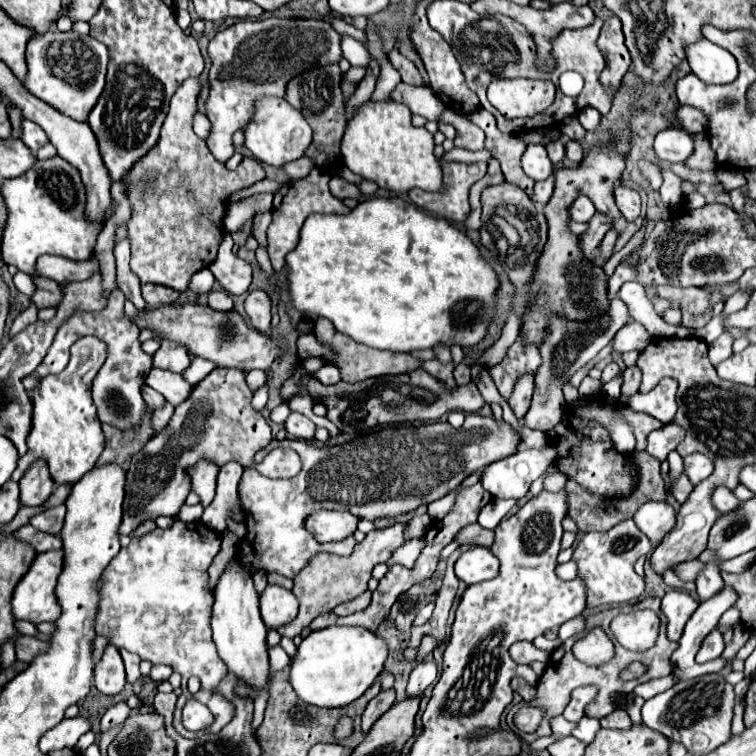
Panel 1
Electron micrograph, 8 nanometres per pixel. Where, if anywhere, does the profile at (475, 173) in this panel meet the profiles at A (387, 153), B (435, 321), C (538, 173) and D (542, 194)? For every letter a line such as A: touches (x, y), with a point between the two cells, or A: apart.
A: touches (434, 190)
B: touches (432, 213)
C: apart
D: apart

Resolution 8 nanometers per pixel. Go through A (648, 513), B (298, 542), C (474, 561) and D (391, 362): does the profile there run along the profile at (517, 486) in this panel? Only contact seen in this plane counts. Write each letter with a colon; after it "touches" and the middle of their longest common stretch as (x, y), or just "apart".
A: apart
B: touches (500, 458)
C: apart
D: apart

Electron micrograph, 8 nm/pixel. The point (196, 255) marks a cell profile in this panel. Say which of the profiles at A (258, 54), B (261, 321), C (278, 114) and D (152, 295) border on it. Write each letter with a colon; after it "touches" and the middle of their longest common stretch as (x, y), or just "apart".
A: touches (210, 151)
B: apart
C: touches (259, 160)
D: touches (162, 285)

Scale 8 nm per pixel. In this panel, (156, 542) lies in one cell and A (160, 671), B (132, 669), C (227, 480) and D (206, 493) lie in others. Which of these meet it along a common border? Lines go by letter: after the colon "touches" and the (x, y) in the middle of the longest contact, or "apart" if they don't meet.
A: touches (165, 664)
B: touches (132, 652)
C: touches (213, 531)
D: apart

